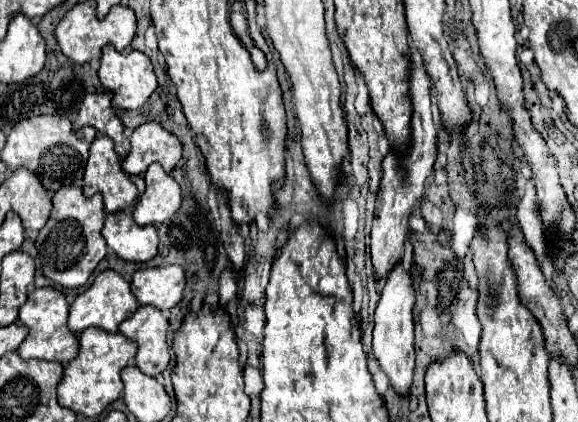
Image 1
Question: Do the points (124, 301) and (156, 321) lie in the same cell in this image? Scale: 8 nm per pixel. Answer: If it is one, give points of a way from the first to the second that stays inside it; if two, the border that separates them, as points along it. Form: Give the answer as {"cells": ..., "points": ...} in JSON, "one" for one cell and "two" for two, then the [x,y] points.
{"cells":"two","points":[[119,331],[120,324],[126,318],[132,316],[139,308],[139,305]]}

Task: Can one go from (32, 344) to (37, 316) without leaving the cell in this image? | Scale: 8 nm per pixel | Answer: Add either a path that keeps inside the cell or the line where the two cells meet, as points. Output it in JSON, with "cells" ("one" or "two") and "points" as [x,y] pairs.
{"cells":"one","points":[[44,317]]}

